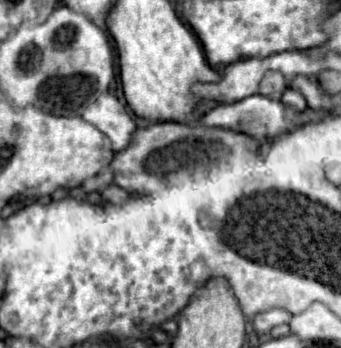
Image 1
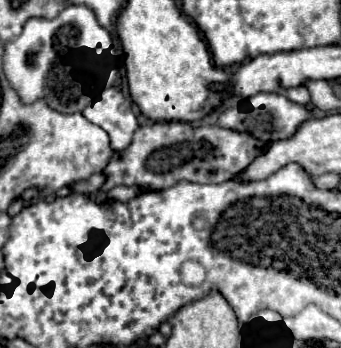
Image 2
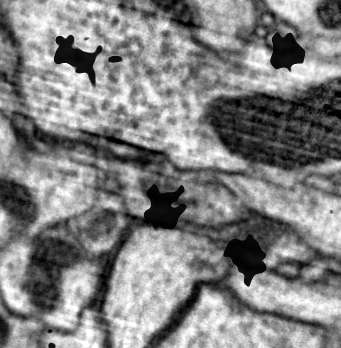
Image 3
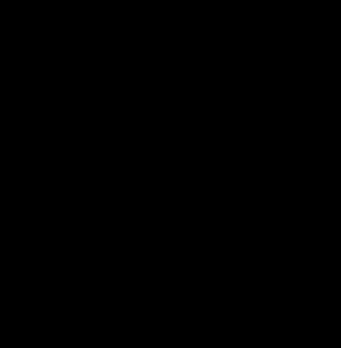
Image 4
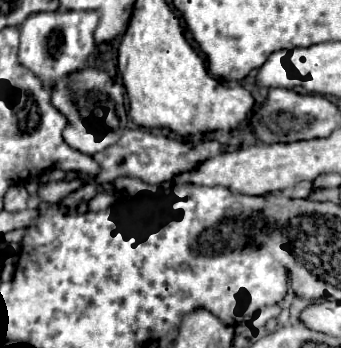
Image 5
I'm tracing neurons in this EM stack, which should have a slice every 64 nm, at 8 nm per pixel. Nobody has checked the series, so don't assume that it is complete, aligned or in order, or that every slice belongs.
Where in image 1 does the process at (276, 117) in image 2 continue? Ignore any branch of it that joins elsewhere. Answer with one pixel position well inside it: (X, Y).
(257, 117)

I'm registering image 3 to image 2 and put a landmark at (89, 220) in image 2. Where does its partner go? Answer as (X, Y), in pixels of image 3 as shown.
(94, 118)

